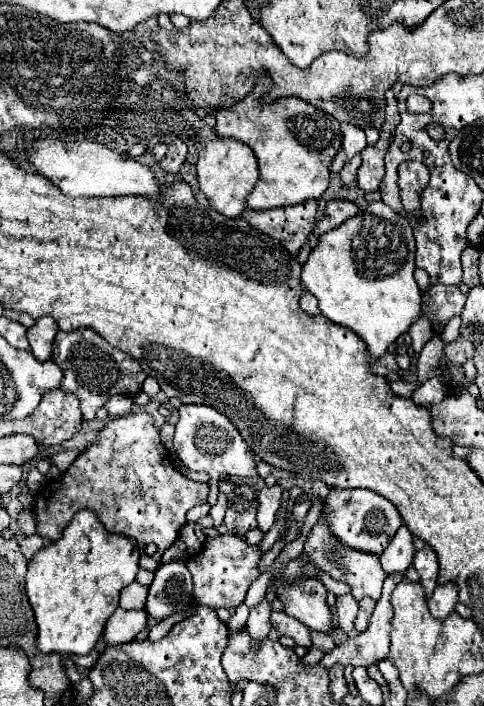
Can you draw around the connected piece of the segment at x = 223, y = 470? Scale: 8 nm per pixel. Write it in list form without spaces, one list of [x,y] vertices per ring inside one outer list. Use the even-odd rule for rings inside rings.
[[[188,404],[180,406],[180,420],[176,424],[176,434],[174,434],[174,450],[182,464],[190,470],[204,470],[208,472],[210,480],[220,480],[222,474],[228,476],[250,476],[256,478],[256,462],[252,456],[252,450],[244,444],[240,432],[236,432],[236,426],[216,412],[214,408],[200,406],[200,404]]]

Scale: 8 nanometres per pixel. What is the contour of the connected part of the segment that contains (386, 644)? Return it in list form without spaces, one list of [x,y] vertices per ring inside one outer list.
[[[396,572],[396,574],[388,574],[388,578],[384,580],[384,588],[382,588],[382,596],[378,598],[376,602],[376,608],[374,608],[374,614],[370,618],[370,624],[366,628],[366,632],[362,634],[352,634],[348,636],[342,644],[338,644],[332,652],[324,654],[322,658],[322,666],[330,668],[332,664],[344,664],[344,666],[370,666],[370,664],[376,664],[380,662],[386,654],[388,654],[388,648],[390,648],[390,624],[392,624],[392,604],[390,604],[390,594],[392,590],[396,588],[396,584],[400,584],[404,580],[404,574],[402,572]]]

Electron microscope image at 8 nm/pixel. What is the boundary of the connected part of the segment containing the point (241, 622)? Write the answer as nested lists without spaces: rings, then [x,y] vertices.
[[[240,604],[240,606],[234,610],[234,614],[230,616],[230,620],[228,620],[230,632],[242,632],[244,626],[246,626],[246,618],[248,618],[248,606],[246,606],[246,604]]]

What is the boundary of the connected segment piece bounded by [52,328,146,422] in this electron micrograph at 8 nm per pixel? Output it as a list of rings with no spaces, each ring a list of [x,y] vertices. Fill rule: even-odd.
[[[78,328],[78,330],[70,330],[70,332],[60,330],[54,340],[52,360],[60,366],[60,370],[64,374],[60,388],[64,392],[72,392],[78,396],[82,420],[86,420],[86,422],[96,418],[98,408],[102,408],[108,398],[118,396],[118,394],[134,398],[142,390],[142,382],[146,380],[144,370],[132,356],[110,346],[92,328]]]

